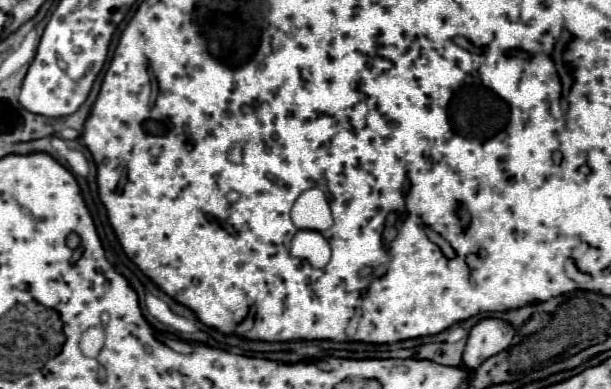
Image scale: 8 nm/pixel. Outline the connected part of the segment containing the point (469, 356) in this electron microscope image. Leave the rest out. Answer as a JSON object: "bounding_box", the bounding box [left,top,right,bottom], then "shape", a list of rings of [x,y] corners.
{"bounding_box":[462,318,515,370],"shape":[[[493,318],[481,320],[470,330],[465,352],[462,355],[465,368],[473,370],[487,358],[505,350],[509,346],[513,334],[515,334],[513,326],[509,326],[503,320],[493,320]]]}

